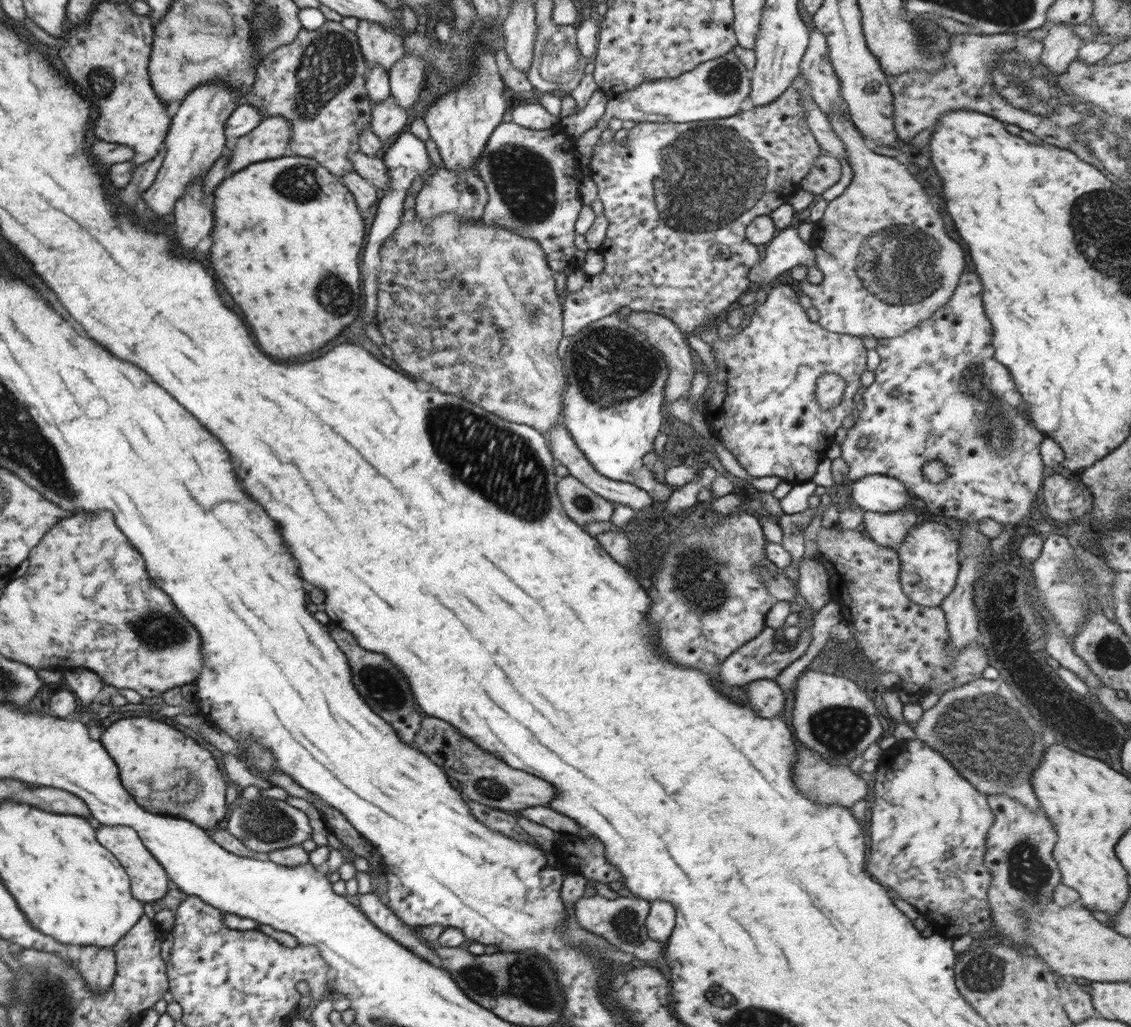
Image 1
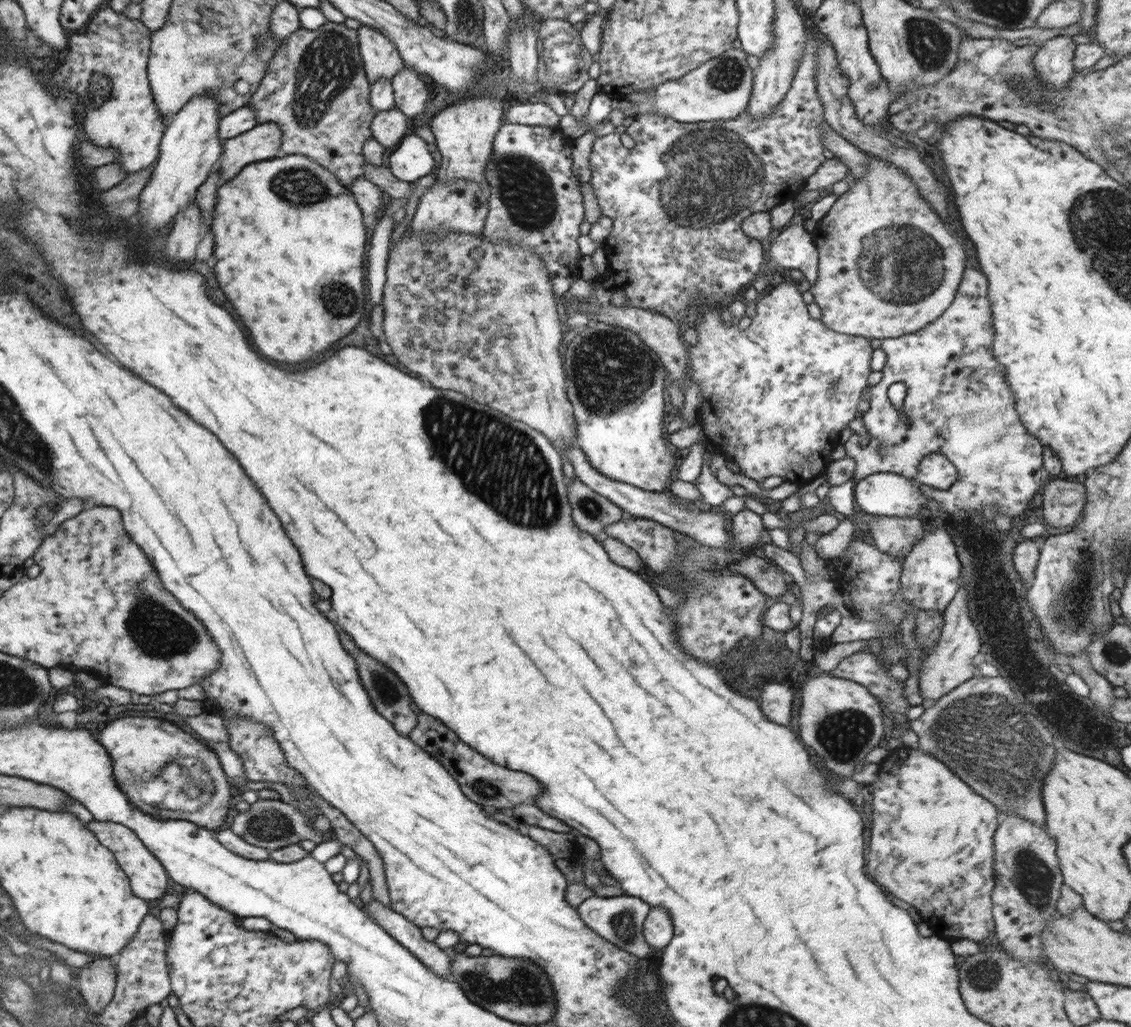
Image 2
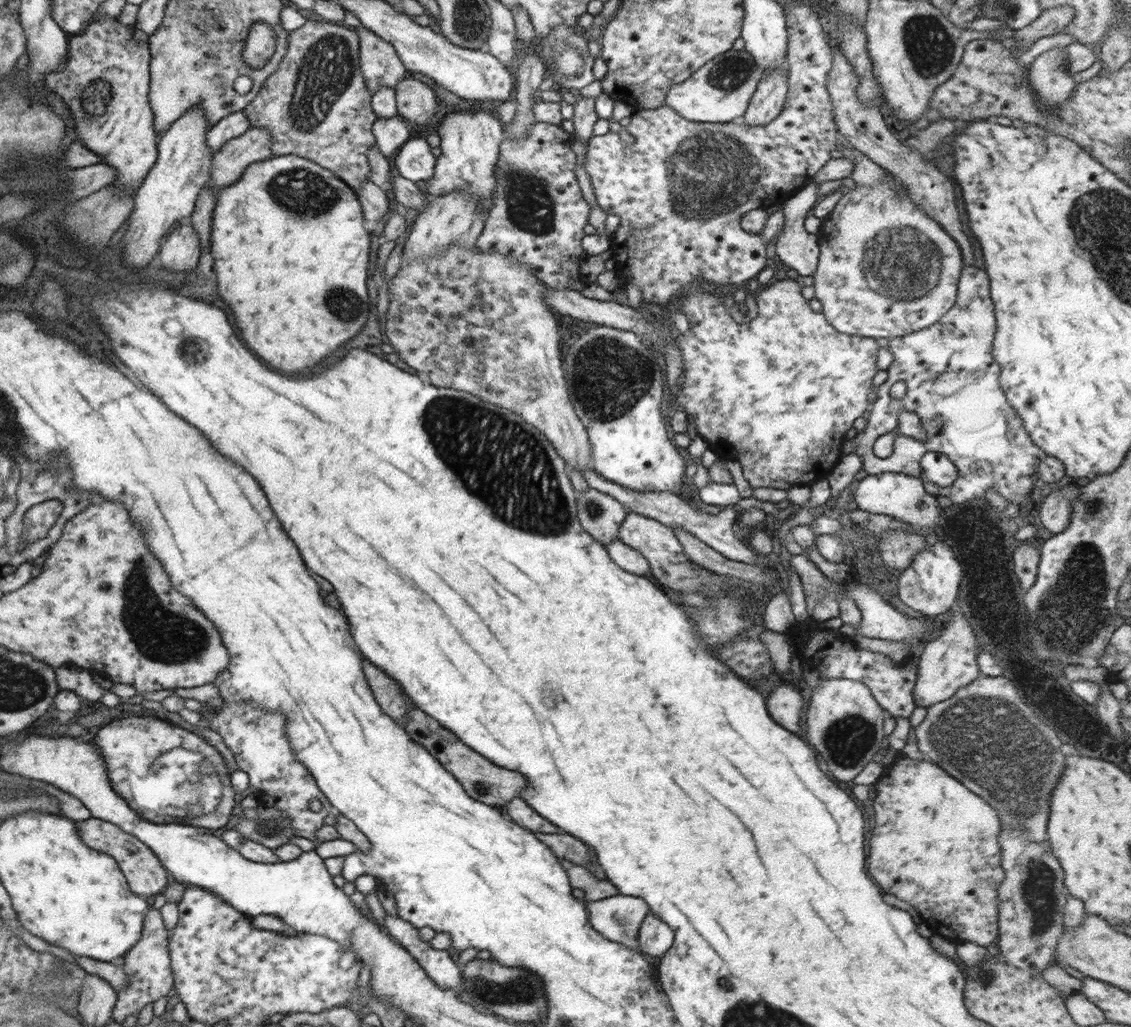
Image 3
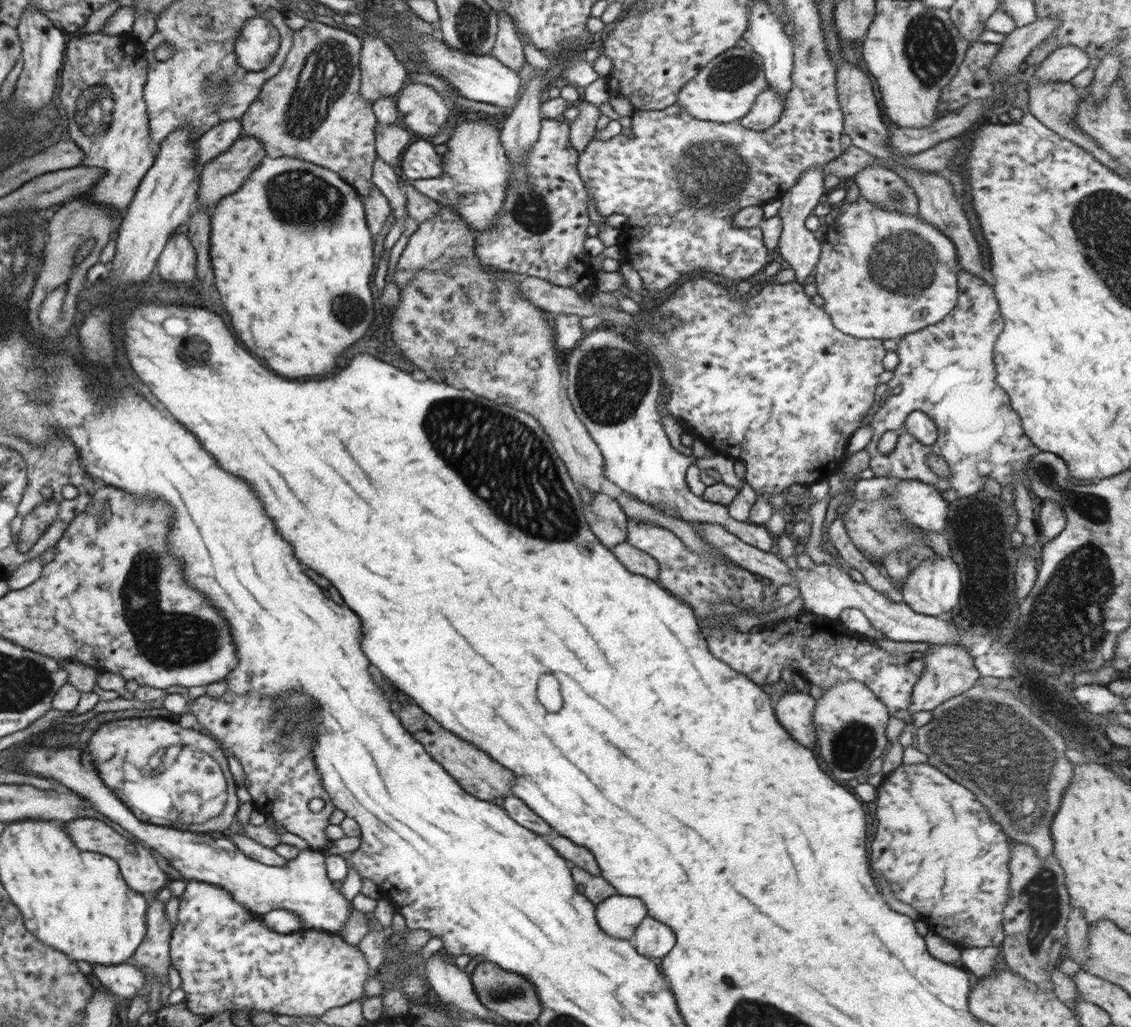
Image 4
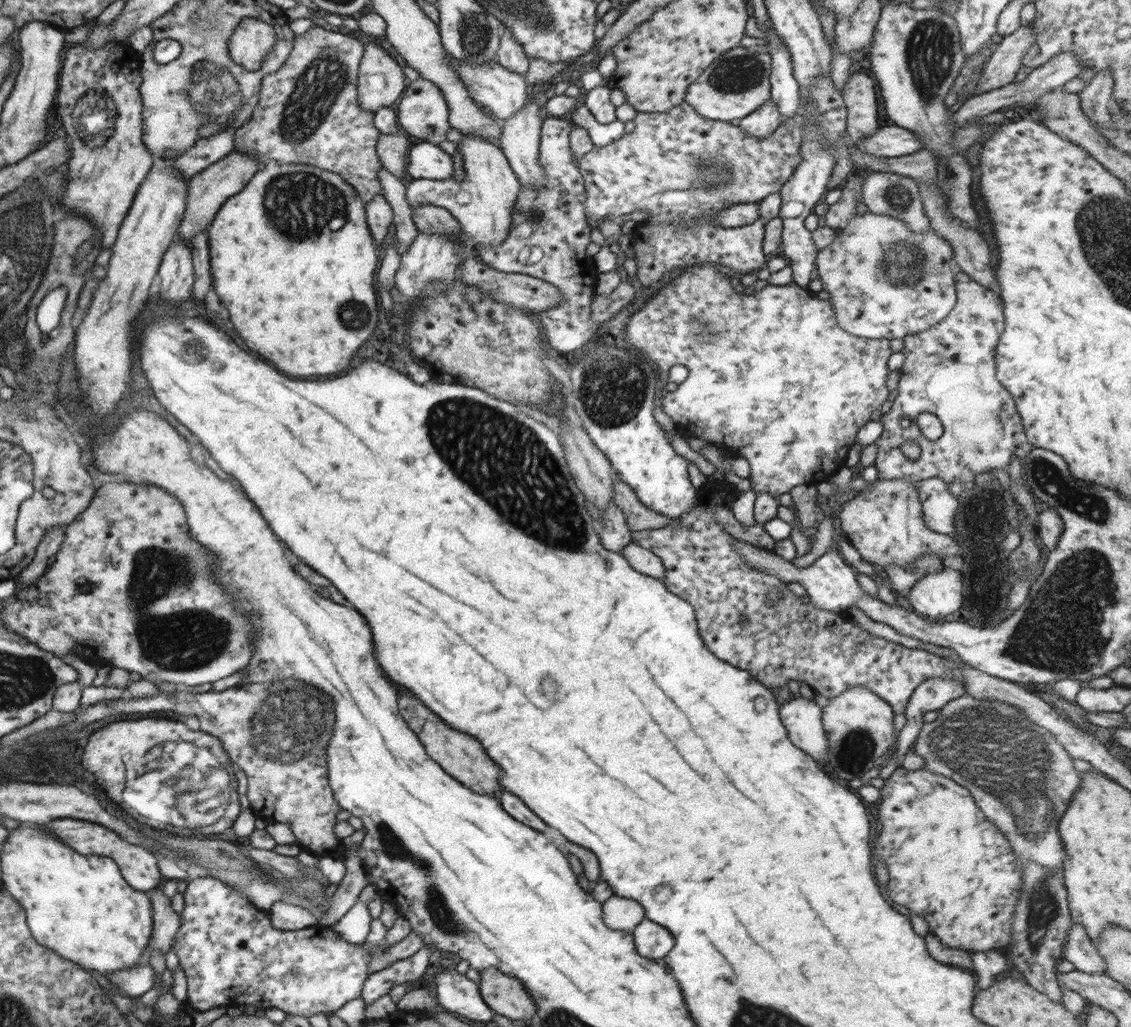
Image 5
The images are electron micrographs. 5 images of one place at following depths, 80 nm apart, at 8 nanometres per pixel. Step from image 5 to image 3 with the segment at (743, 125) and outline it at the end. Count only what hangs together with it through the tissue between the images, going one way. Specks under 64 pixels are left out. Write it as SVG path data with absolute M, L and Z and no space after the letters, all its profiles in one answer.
M788 62L786 69L764 70L741 120L753 127L771 123L784 106L788 93L788 75Z

